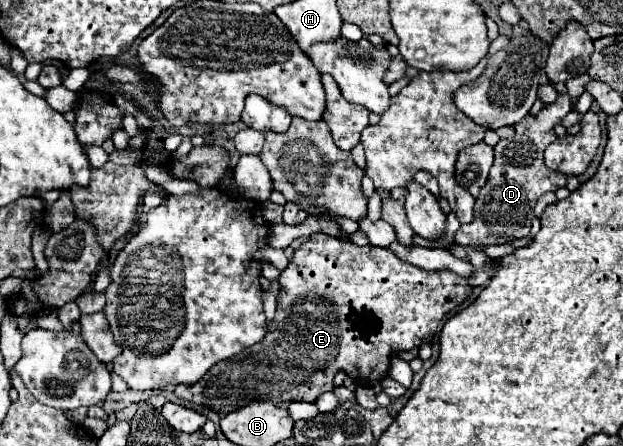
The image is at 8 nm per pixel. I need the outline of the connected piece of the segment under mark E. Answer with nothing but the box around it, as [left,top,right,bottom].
[173,233,471,417]

